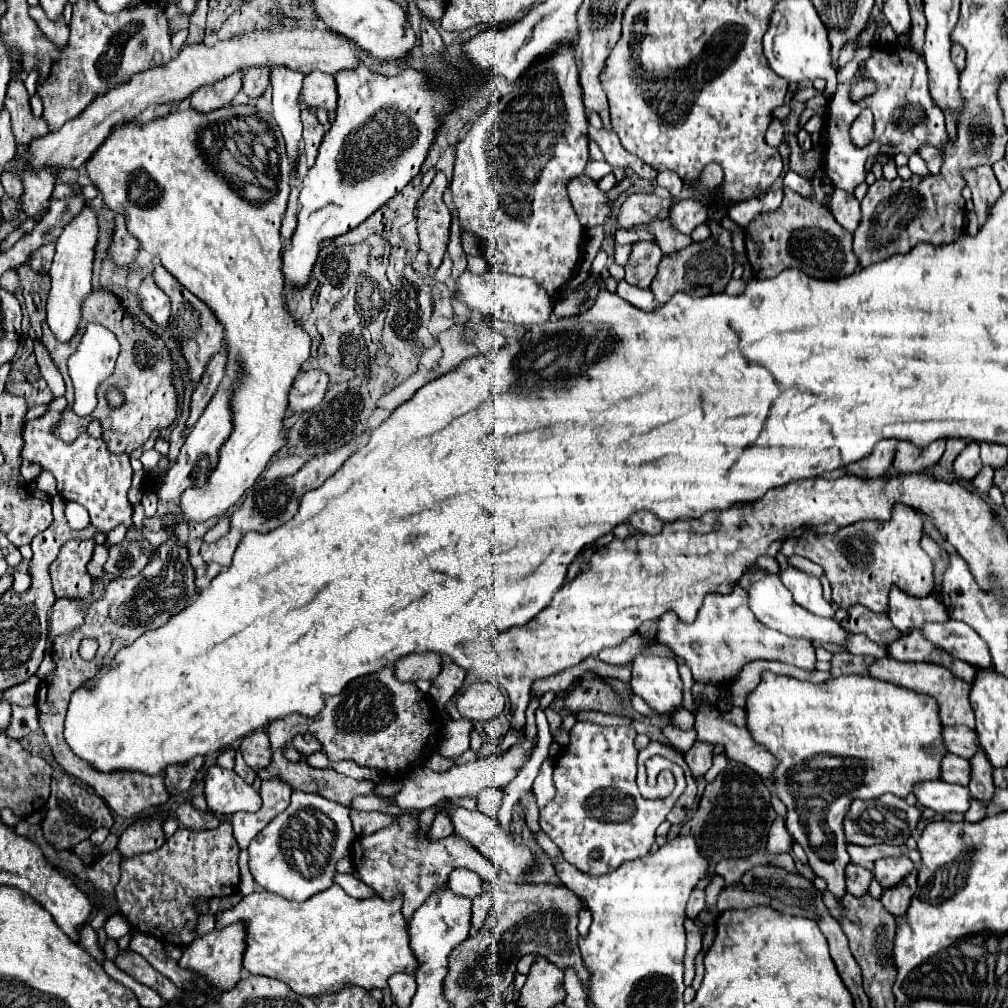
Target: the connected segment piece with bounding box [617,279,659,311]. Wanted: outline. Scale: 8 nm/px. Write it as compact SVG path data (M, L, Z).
M621 279L619 285L617 285L617 295L623 297L627 303L635 305L635 307L641 309L641 311L653 311L653 309L659 307L659 305L653 301L651 291L635 289L635 285L627 285L623 279Z

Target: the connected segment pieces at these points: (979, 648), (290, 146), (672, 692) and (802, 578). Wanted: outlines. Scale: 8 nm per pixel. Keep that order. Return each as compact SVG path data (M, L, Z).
M947 619L943 623L929 621L919 629L935 647L977 667L991 667L991 655L985 641L963 621Z
M277 65L271 69L273 87L273 117L287 143L287 155L293 165L291 181L295 181L295 165L299 157L301 143L301 117L299 117L299 91L303 83L303 73Z
M649 649L631 663L633 693L643 697L657 713L673 713L683 701L683 681L677 661L669 655L653 655Z
M787 567L781 573L783 585L793 593L793 601L797 605L803 605L807 611L821 615L821 617L833 617L833 607L829 601L823 599L821 583L815 575L799 571L795 567Z

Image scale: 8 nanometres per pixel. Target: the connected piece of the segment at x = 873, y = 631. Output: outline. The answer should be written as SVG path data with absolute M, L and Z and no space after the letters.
M853 605L847 611L847 617L841 621L841 625L845 629L851 629L851 633L867 635L867 639L871 639L877 645L889 645L901 635L901 631L897 631L891 625L885 613L873 613L863 605Z

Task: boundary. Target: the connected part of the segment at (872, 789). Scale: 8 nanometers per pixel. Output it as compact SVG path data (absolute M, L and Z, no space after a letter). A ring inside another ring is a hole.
M765 671L761 675L759 685L747 695L747 729L757 745L765 745L765 749L771 751L773 757L777 757L777 765L773 769L773 793L787 807L787 829L795 837L795 841L805 849L811 869L827 881L827 889L837 897L845 893L845 867L849 863L847 841L843 835L843 819L837 819L837 813L845 813L851 801L855 799L875 799L883 793L905 797L907 793L911 793L911 787L917 781L937 779L941 757L947 755L941 739L943 725L937 713L937 703L931 695L915 693L911 689L879 681L869 675L841 675L823 683L809 683ZM817 755L839 757L839 765L827 781L827 791L817 795L805 795L805 789L799 787L797 791L797 785L789 785L789 781L795 767L811 761Z

